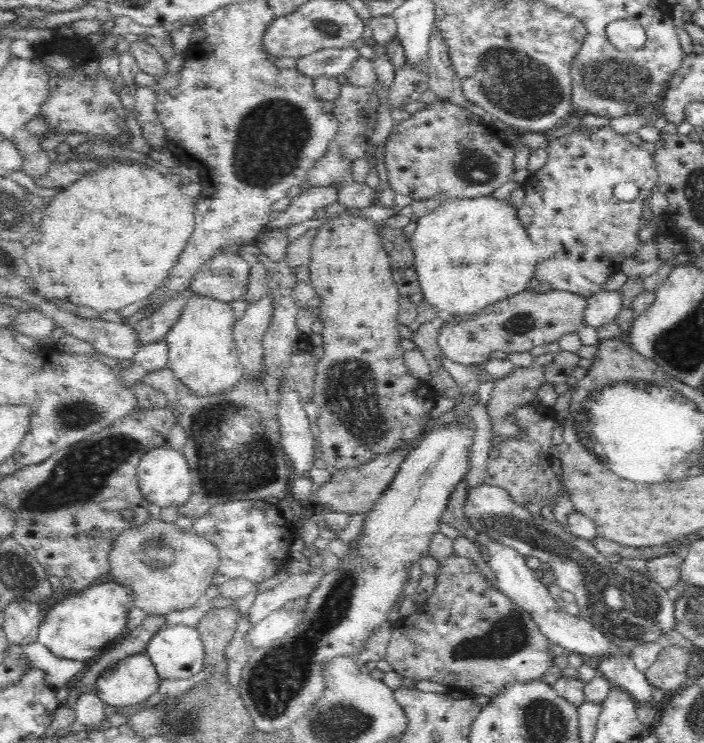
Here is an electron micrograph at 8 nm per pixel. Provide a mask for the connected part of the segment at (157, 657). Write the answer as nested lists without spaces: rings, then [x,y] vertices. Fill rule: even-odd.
[[[177,624],[160,628],[149,640],[148,657],[161,680],[184,680],[205,668],[206,653],[197,627]]]

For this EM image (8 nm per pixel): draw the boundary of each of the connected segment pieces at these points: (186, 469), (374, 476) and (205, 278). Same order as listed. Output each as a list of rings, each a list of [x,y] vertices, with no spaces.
[[[169,445],[156,447],[144,453],[137,466],[137,477],[144,498],[161,509],[168,507],[178,509],[180,505],[186,504],[191,496],[191,468],[183,453]]]
[[[410,450],[396,452],[396,454],[382,453],[356,467],[338,469],[338,472],[331,474],[330,481],[314,488],[315,505],[328,506],[333,512],[349,515],[370,511],[375,500],[380,498],[383,492],[392,484],[400,466],[403,464],[403,460],[408,455],[410,455]]]
[[[219,251],[200,267],[184,289],[231,303],[244,298],[248,290],[251,264],[240,252]]]

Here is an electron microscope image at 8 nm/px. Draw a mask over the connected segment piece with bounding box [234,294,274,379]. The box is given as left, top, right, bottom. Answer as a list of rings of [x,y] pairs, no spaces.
[[[271,294],[249,304],[235,324],[235,345],[243,366],[244,377],[255,379],[261,375],[261,341],[274,314]]]

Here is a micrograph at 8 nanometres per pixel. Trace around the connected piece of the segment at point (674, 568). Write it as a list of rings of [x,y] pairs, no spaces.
[[[670,553],[667,556],[648,559],[645,578],[671,591],[680,579],[681,565],[685,562],[683,554]]]

